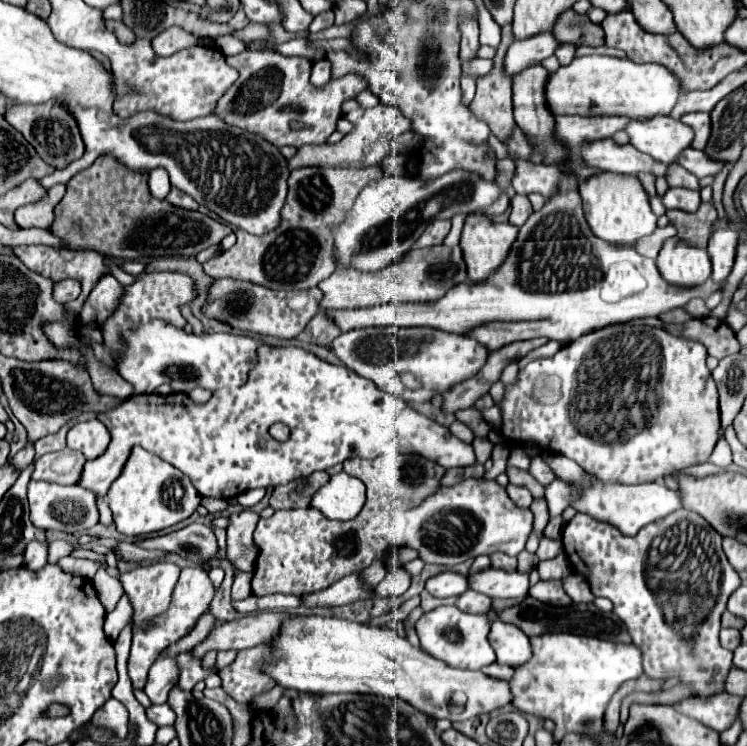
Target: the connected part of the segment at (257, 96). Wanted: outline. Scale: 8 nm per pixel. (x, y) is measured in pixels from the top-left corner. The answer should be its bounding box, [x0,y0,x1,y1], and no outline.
[212,50,366,148]

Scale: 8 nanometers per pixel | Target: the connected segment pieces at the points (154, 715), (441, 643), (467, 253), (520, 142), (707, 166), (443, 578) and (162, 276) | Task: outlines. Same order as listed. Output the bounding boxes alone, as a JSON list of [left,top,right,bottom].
[[146,704,176,727],[416,606,496,670],[460,212,518,282],[506,126,534,160],[678,148,724,178],[426,572,468,598],[102,272,194,352]]

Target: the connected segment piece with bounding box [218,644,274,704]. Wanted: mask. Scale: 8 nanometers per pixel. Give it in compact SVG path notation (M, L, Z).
M260 644L250 650L240 650L236 660L220 670L222 688L236 700L246 702L252 700L256 694L262 694L274 686L274 682L260 672L262 662L266 662L270 656L270 648L266 644Z

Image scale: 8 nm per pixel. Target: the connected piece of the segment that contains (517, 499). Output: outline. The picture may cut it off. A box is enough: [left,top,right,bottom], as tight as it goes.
[506,484,532,508]

